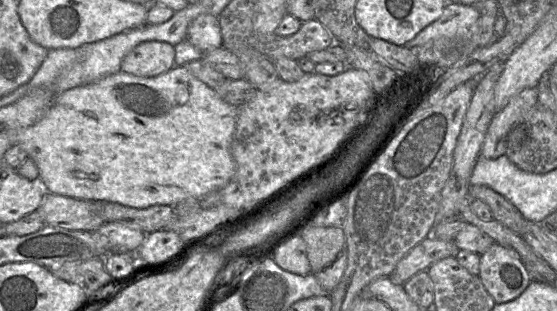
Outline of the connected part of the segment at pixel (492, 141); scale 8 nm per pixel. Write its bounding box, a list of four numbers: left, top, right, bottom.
[480,88,538,159]

